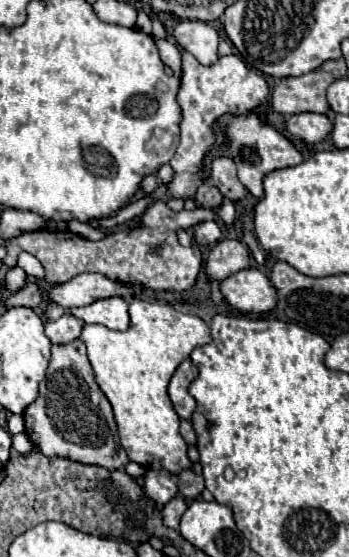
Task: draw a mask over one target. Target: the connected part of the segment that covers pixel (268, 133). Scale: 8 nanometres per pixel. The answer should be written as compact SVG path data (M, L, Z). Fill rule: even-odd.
M261 105L249 111L247 115L231 115L225 113L217 119L217 123L223 127L227 135L227 149L237 165L237 175L239 181L247 187L247 191L255 197L263 195L263 175L273 171L273 169L283 169L283 167L293 167L303 161L301 153L293 147L293 143L283 137L275 127L271 127L267 121L261 121L261 111L265 111Z

